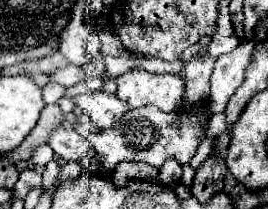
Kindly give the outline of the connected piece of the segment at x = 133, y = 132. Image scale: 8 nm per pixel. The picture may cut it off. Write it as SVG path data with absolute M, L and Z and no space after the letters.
M152 106L142 110L126 112L112 128L106 128L92 136L92 146L100 158L100 164L106 170L114 170L118 162L144 162L160 168L168 158L174 158L180 164L186 164L196 154L198 144L206 138L206 128L202 120L184 108L164 114Z

